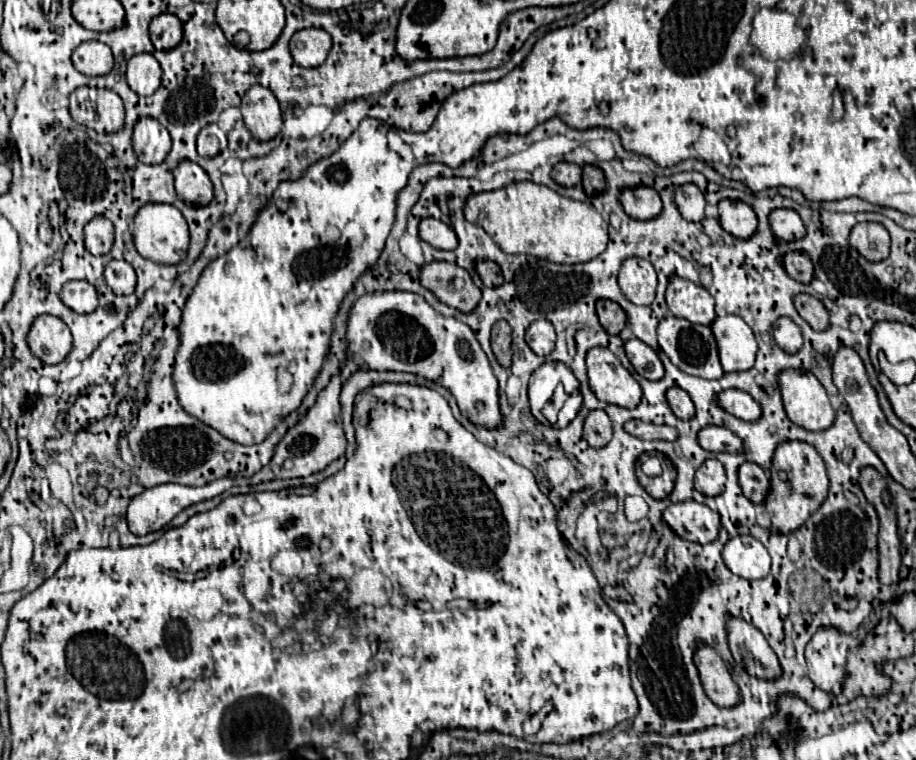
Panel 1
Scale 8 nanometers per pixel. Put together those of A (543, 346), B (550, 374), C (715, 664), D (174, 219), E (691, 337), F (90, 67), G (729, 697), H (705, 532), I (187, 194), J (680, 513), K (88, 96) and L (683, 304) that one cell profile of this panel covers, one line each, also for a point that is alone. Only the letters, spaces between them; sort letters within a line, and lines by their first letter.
A
B
C G
D
E
F
H J
I
K
L

